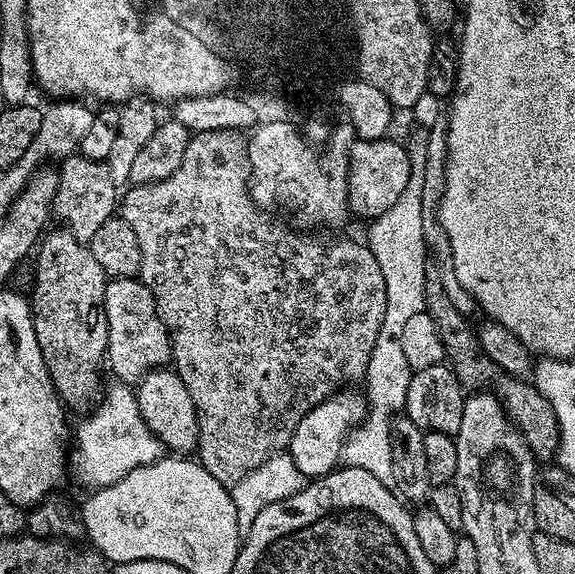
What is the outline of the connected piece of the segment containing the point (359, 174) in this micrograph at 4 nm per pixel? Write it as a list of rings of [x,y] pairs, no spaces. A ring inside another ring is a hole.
[[[384,138],[381,140],[356,139],[348,154],[348,198],[347,206],[352,213],[364,216],[367,222],[385,214],[397,198],[401,198],[405,185],[409,183],[409,154],[402,143]]]

